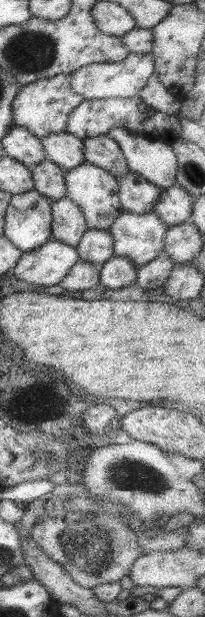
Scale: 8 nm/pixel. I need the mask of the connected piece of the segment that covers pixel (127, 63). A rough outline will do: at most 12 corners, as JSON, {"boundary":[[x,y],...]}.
{"boundary":[[150,52],[70,74],[84,100],[132,98],[146,86]]}

